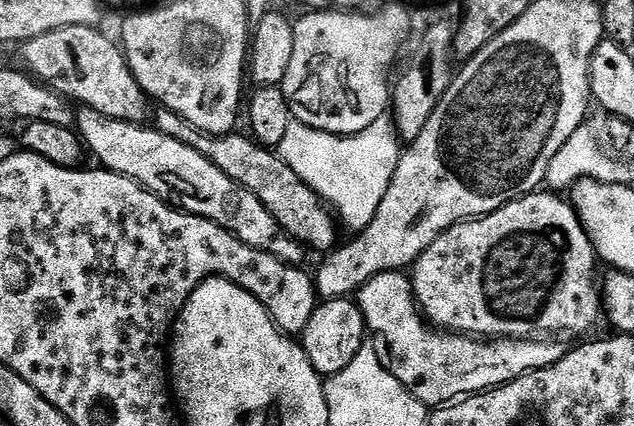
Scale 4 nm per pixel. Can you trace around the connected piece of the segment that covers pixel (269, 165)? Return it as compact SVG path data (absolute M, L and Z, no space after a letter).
M162 107L156 110L156 113L155 110L153 113L154 128L160 133L169 135L169 139L177 139L193 147L218 169L225 171L229 179L245 187L245 191L253 191L253 195L257 195L257 199L265 203L269 215L277 219L280 229L284 229L292 239L308 250L316 249L319 255L336 248L336 214L297 176L293 167L289 167L289 163L279 158L278 152L260 145L250 136L242 137L239 131L229 132L223 137L210 137L209 134L200 133L198 129L193 128L185 119L181 119L181 115Z

